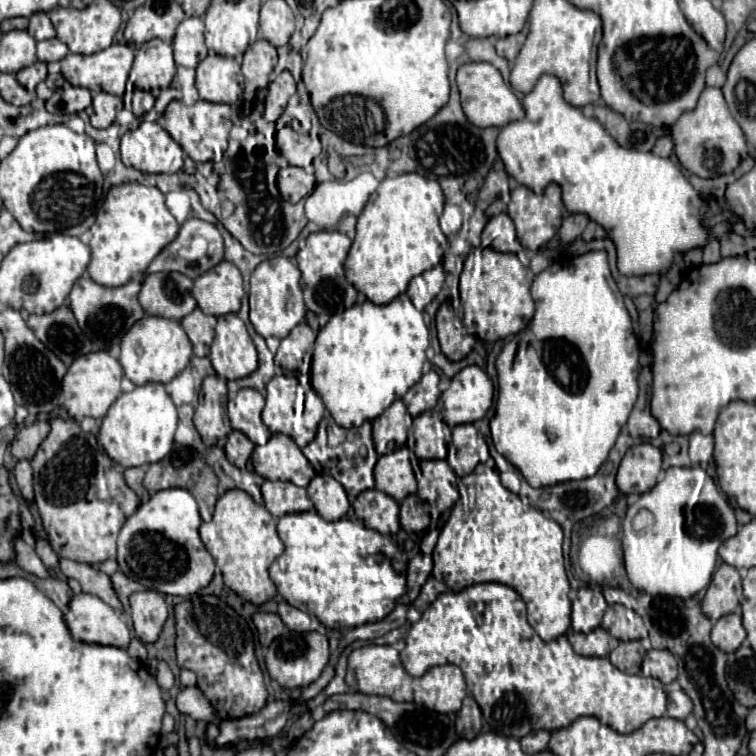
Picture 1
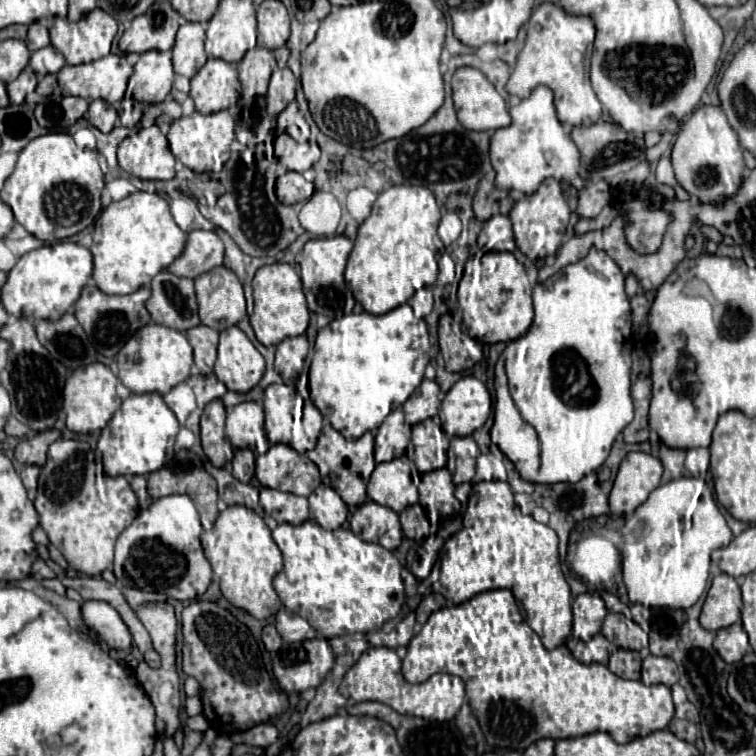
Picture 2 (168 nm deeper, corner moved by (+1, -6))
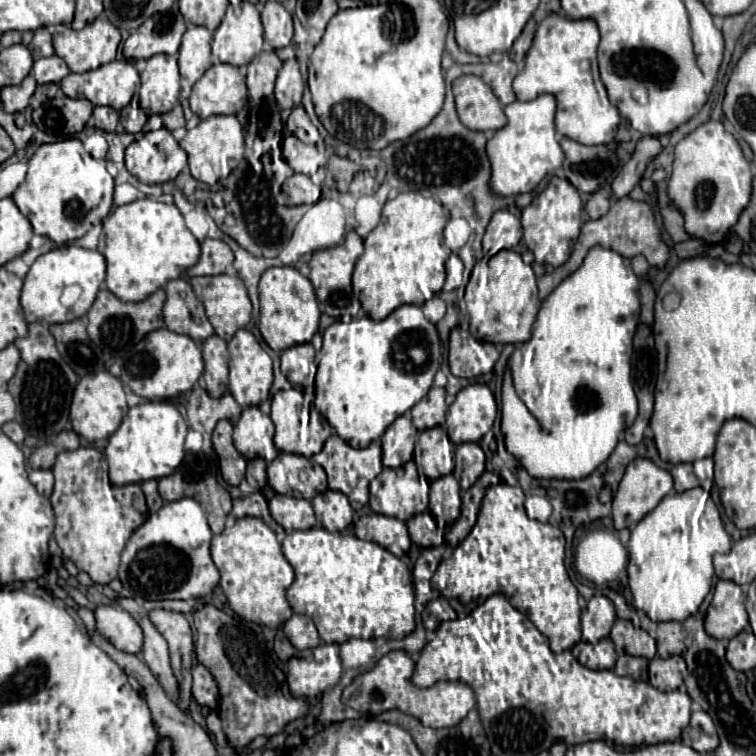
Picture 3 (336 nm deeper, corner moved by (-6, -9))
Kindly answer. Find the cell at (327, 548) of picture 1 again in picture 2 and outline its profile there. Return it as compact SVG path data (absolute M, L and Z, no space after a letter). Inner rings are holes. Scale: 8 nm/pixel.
M307 520L303 524L279 524L273 530L273 540L277 542L285 560L283 570L273 580L273 588L279 600L283 602L285 608L303 616L323 638L369 632L401 614L401 608L405 604L401 564L381 544L365 542L345 528L325 530L313 520Z

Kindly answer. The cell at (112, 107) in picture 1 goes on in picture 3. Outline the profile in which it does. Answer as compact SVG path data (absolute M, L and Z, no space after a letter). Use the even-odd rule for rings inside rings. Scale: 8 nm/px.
M94 107L94 127L100 131L114 131L118 127L118 111L112 107Z

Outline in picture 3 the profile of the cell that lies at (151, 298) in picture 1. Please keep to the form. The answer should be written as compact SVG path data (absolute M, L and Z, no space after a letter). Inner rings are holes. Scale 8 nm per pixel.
M176 279L166 285L166 303L164 303L164 323L170 331L192 337L196 343L206 341L214 335L206 311L200 299L194 295L186 279Z

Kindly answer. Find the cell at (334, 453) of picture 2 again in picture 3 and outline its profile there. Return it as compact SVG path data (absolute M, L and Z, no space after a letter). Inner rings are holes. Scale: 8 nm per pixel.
M332 435L326 443L322 453L312 457L318 465L324 467L328 475L328 487L332 491L342 491L348 499L354 511L360 511L368 503L368 485L370 481L382 471L382 451L380 443L372 441L366 449L352 449L346 441L342 441L338 435Z

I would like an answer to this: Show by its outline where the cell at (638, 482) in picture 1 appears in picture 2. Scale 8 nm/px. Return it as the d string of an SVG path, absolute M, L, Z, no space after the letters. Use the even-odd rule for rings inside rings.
M629 452L619 466L613 490L609 494L611 514L629 514L641 506L659 486L661 474L663 466L659 458L645 452Z

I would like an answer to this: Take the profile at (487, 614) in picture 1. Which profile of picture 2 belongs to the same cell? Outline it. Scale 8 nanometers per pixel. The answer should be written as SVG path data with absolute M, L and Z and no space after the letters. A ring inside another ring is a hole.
M487 590L463 604L445 606L433 612L421 632L411 638L407 656L403 658L403 676L411 684L425 682L437 672L459 676L465 682L469 704L481 724L485 740L501 750L525 752L527 746L541 738L575 738L595 730L611 734L619 744L627 744L637 736L667 728L675 710L667 686L645 686L639 680L619 678L603 664L583 664L573 658L566 645L545 650L539 636L529 626L523 626L523 622L511 590Z

